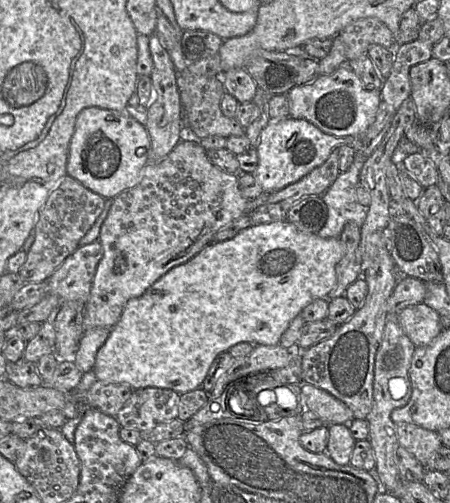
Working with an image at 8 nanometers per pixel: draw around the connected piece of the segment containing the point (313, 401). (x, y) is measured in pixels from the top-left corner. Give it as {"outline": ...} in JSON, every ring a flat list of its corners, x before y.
{"outline":[[307,382,300,384,302,400,306,410,314,412,325,424,348,424,354,420,352,410,325,390]]}

